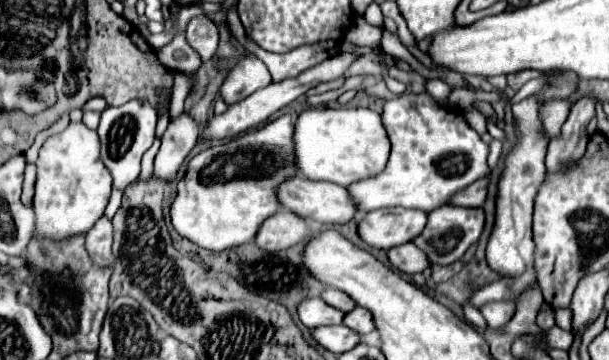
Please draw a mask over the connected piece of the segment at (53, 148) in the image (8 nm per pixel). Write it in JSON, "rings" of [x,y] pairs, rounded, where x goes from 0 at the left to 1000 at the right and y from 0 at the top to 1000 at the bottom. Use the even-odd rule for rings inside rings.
{"rings":[[[113,339],[113,350],[80,378],[61,439],[57,500],[57,644],[67,661],[107,667],[113,656],[143,650],[146,633],[169,600],[176,550],[182,544],[186,494],[163,439],[159,361],[143,356],[136,339]]]}

